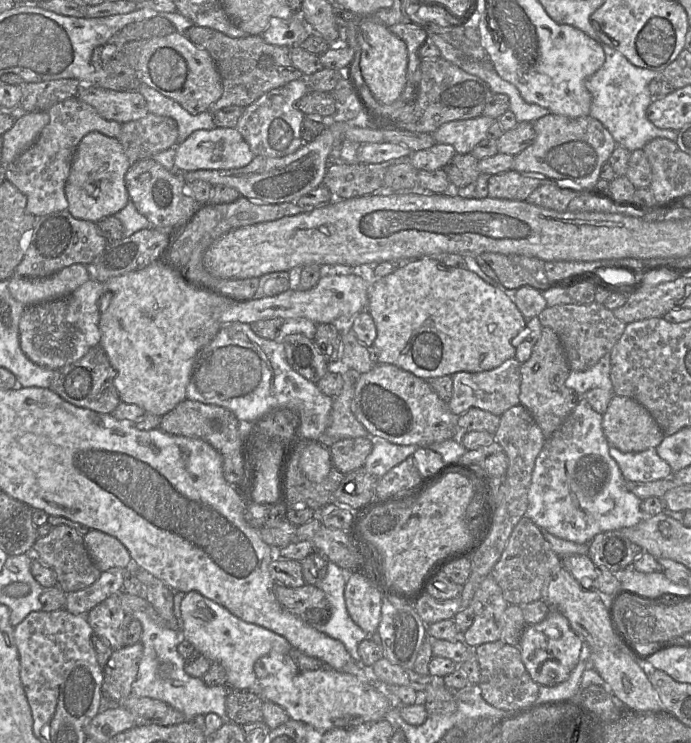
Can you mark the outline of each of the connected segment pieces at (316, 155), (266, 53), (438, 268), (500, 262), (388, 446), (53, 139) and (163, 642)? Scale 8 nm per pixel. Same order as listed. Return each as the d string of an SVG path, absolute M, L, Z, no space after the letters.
M333 118L328 126L313 141L303 143L294 153L278 158L254 156L246 166L230 170L197 170L178 172L180 178L190 184L194 181L204 181L212 185L224 185L236 189L240 196L255 203L264 204L297 204L297 201L313 189L323 184L330 164L330 155L342 141L366 143L393 143L403 145L411 151L428 149L436 144L432 133L412 132L400 128L378 128L360 122L347 122Z
M196 25L189 27L184 34L210 54L220 74L223 92L208 109L212 114L232 105L245 108L270 90L303 78L303 73L291 60L290 48L268 44L261 35L232 38L212 28Z
M421 257L410 260L399 265L391 274L369 280L367 311L371 315L377 330L377 335L370 349L370 353L375 353L377 364L389 364L408 371L415 376L432 381L438 377L451 376L457 372L483 372L492 370L508 359L515 358L516 349L512 340L524 337L526 323L528 320L522 315L514 301L503 293L500 289L484 282L477 274L461 268L454 268L444 265L437 257Z
M486 252L479 256L496 273L498 281L506 289L517 290L523 286L530 286L542 293L551 286L559 286L565 289L569 288L564 283L565 280L557 283L539 283L528 270L518 264L512 263L511 259L504 254Z
M371 437L372 451L367 456L364 469L376 478L383 477L389 470L412 456L419 448L416 445L397 445L386 440Z
M77 97L53 105L47 113L49 122L38 138L5 169L6 180L26 196L27 210L36 218L68 208L64 187L81 139L90 132L116 138L122 127L119 122L102 118L93 107Z
M133 611L132 618L142 625L140 642L143 652L139 662L137 677L131 687L131 695L148 697L163 701L182 712L189 720L197 715L215 713L223 723L231 722L226 713L226 698L230 691L228 685L207 686L202 678L195 678L184 671L184 659L177 651L183 636L178 629L159 626L145 612Z

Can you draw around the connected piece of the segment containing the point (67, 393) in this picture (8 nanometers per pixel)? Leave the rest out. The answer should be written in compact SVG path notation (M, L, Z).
M99 344L91 348L78 361L53 371L54 377L49 389L76 407L111 414L121 402L114 386L115 370Z

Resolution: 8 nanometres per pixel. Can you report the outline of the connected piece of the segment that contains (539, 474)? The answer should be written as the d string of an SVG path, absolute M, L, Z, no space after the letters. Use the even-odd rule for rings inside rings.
M583 396L562 425L545 440L535 461L528 491L525 516L540 529L576 544L589 543L599 533L632 527L646 516L640 509L641 499L626 487L618 464L609 454L610 444L602 428L603 416L594 411Z

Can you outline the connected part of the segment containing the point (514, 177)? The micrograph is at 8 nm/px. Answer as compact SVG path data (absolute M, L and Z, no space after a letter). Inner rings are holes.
M509 170L500 174L490 175L488 198L526 201L528 196L538 187L555 182L558 181Z

